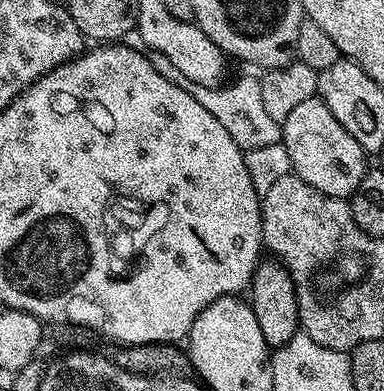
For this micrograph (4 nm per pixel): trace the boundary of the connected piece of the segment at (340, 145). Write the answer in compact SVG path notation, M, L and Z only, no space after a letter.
M315 97L296 105L292 113L281 124L281 143L288 151L291 158L293 174L299 175L312 189L337 199L346 199L357 191L360 181L365 177L368 164L367 152L362 146L332 117L332 109L321 97Z

